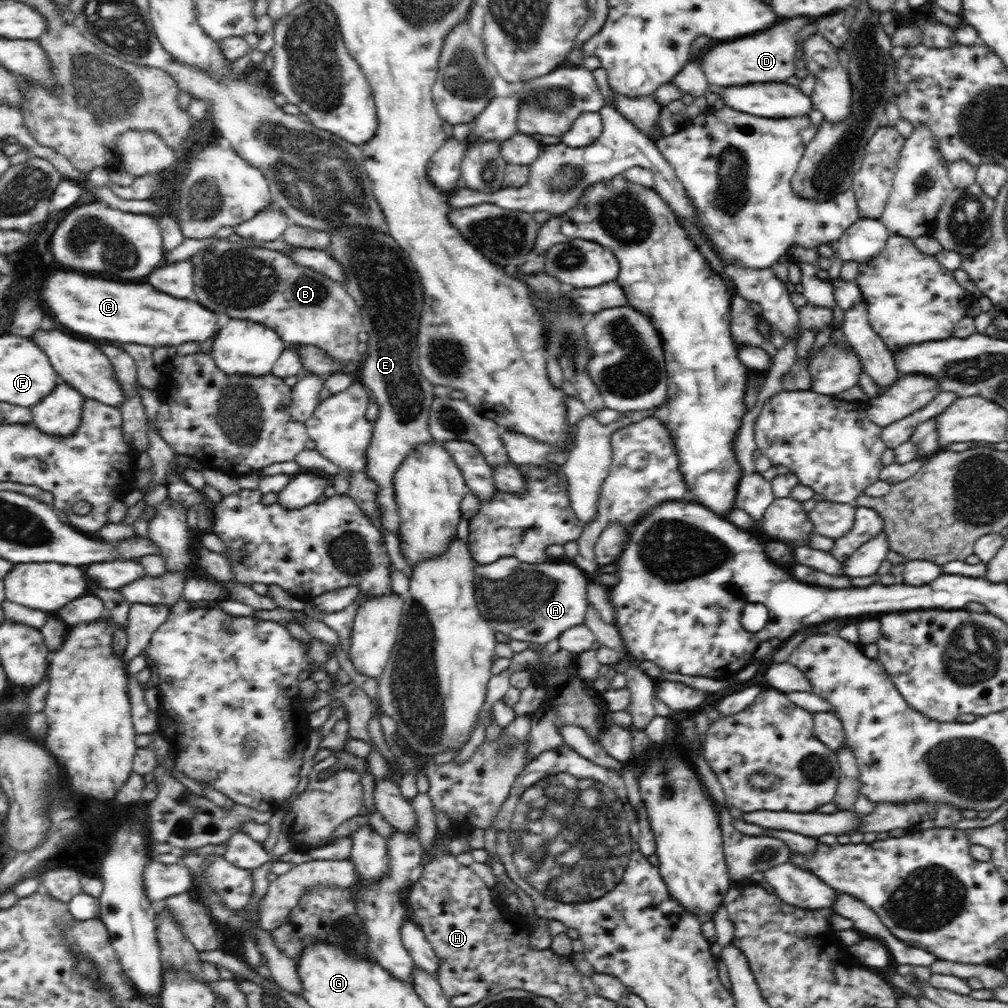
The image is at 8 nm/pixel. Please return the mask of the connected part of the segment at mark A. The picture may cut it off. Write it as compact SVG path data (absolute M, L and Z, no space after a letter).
M505 557L488 565L476 563L474 568L479 614L494 633L501 632L514 640L546 645L548 642L556 641L566 630L584 623L590 604L586 598L590 577L571 561L527 564L515 557Z

